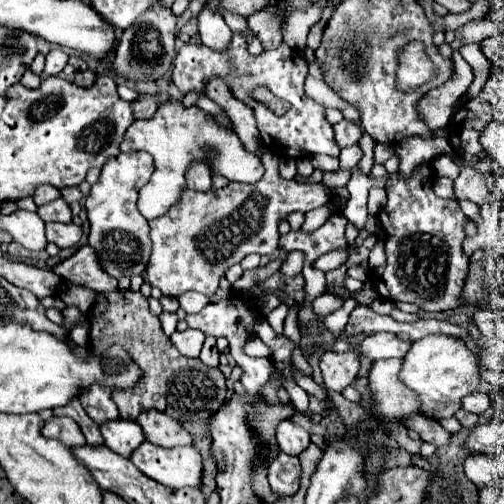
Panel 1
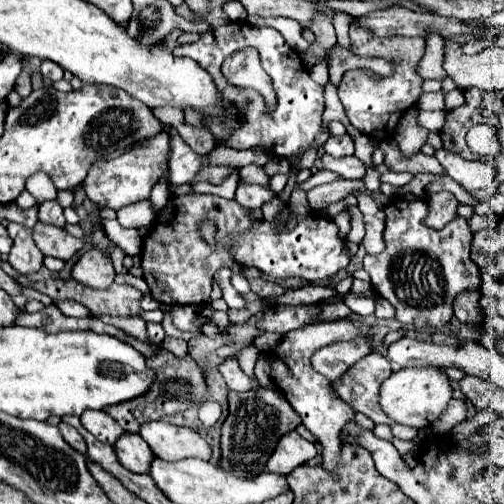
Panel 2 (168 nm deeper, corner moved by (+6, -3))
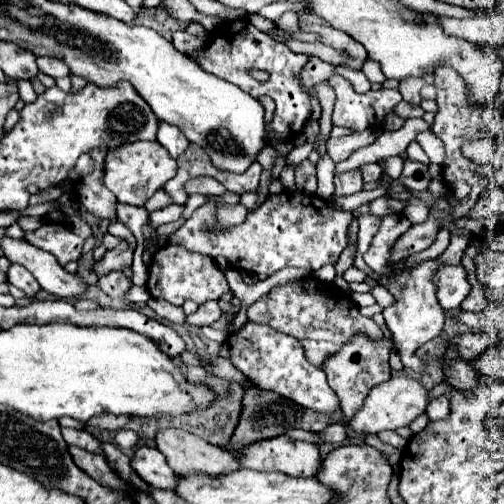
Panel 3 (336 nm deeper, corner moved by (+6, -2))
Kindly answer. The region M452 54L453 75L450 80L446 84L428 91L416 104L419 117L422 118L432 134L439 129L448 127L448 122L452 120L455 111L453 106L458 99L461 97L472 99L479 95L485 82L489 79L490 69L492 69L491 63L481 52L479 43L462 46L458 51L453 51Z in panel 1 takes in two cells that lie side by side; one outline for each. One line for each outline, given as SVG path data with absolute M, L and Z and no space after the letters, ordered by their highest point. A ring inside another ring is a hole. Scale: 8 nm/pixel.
M479 43L462 46L458 51L464 60L470 64L474 72L473 82L470 84L465 95L466 99L472 99L477 97L483 86L485 86L492 66L489 60L483 55L483 52L481 52Z
M453 51L452 54L453 75L450 80L428 91L416 104L419 117L432 134L448 127L448 122L452 120L455 111L454 104L461 97L465 97L474 79L472 67L459 51Z

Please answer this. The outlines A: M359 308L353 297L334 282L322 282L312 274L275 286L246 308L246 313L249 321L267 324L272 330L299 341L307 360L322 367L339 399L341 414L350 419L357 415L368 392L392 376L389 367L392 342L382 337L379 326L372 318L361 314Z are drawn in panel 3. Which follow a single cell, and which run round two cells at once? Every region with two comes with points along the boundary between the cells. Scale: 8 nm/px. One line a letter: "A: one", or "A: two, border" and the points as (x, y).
A: two, border (382, 337), (373, 339), (363, 332), (357, 332), (330, 355), (323, 362), (322, 366)

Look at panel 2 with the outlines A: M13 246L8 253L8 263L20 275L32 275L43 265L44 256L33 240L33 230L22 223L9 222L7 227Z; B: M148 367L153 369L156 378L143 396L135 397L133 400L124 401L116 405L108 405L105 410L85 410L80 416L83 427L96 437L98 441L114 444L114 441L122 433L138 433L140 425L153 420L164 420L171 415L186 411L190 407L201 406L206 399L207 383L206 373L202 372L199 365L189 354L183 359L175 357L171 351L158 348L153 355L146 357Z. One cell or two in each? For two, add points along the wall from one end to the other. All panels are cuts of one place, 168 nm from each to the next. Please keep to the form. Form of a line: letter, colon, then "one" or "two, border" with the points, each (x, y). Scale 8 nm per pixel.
A: one
B: two, border (104, 411), (115, 421), (124, 431)

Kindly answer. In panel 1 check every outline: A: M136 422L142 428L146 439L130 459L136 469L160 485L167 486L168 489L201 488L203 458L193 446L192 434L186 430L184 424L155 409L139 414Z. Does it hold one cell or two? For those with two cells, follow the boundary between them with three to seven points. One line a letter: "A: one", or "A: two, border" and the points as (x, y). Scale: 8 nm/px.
A: two, border (146, 441), (167, 448), (178, 445), (192, 445)

